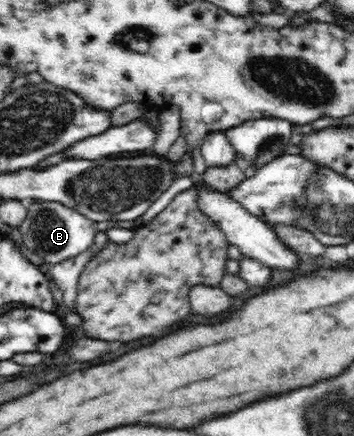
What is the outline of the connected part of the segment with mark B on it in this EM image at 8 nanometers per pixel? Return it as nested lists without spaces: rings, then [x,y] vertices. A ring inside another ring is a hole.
[[[31,201],[27,205],[27,216],[18,229],[22,233],[23,244],[46,263],[58,264],[68,258],[74,258],[93,245],[97,233],[96,223],[77,210],[59,202]]]

